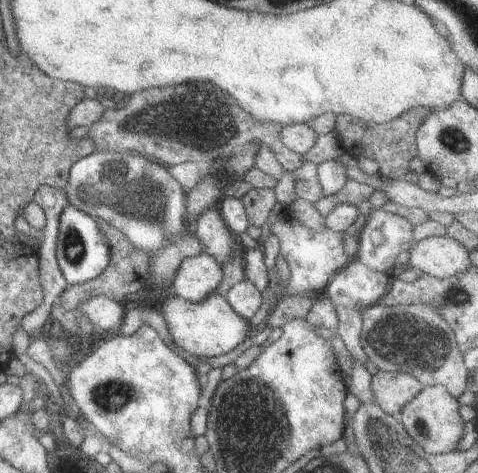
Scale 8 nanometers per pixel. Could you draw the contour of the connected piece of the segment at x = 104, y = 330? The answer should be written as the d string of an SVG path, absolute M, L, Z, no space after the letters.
M106 296L91 297L78 309L88 316L93 323L94 336L101 340L109 336L118 335L125 318L127 305L123 305Z

